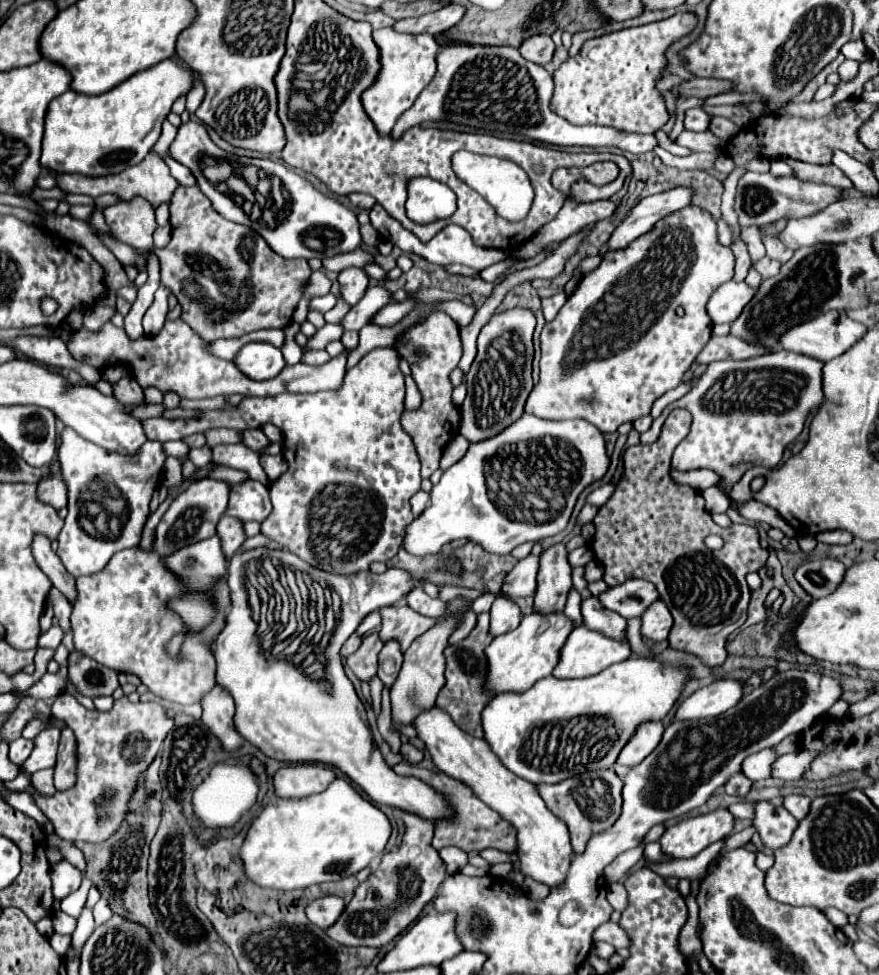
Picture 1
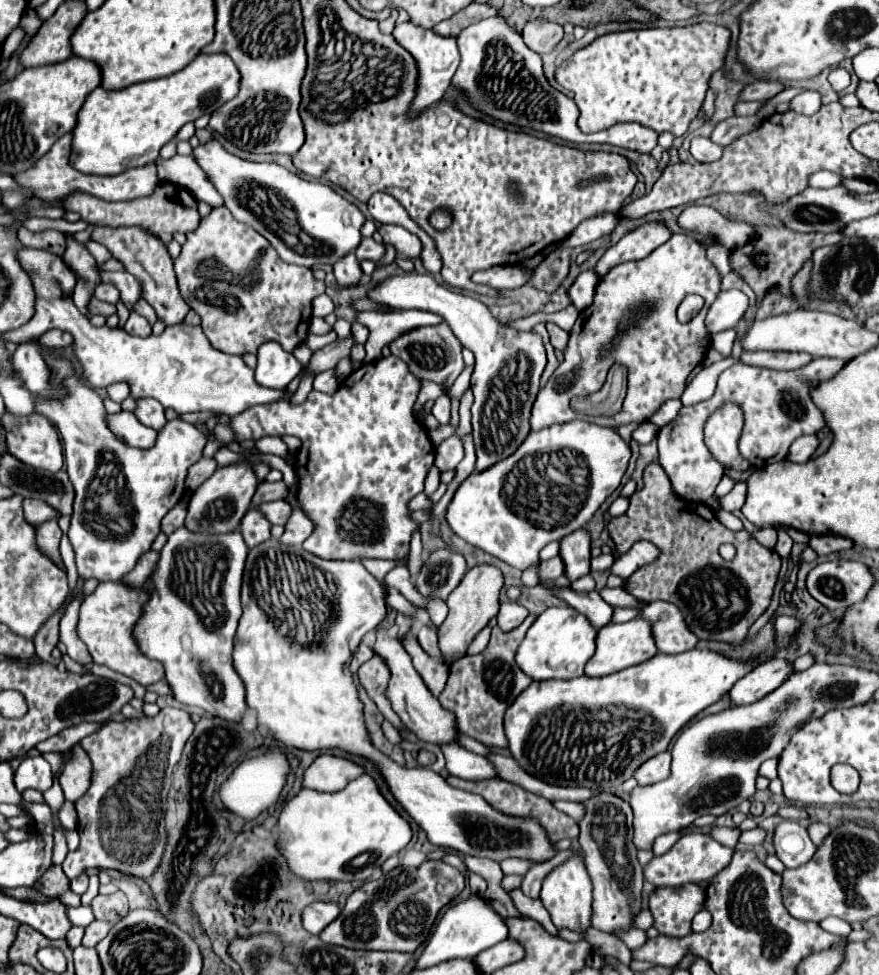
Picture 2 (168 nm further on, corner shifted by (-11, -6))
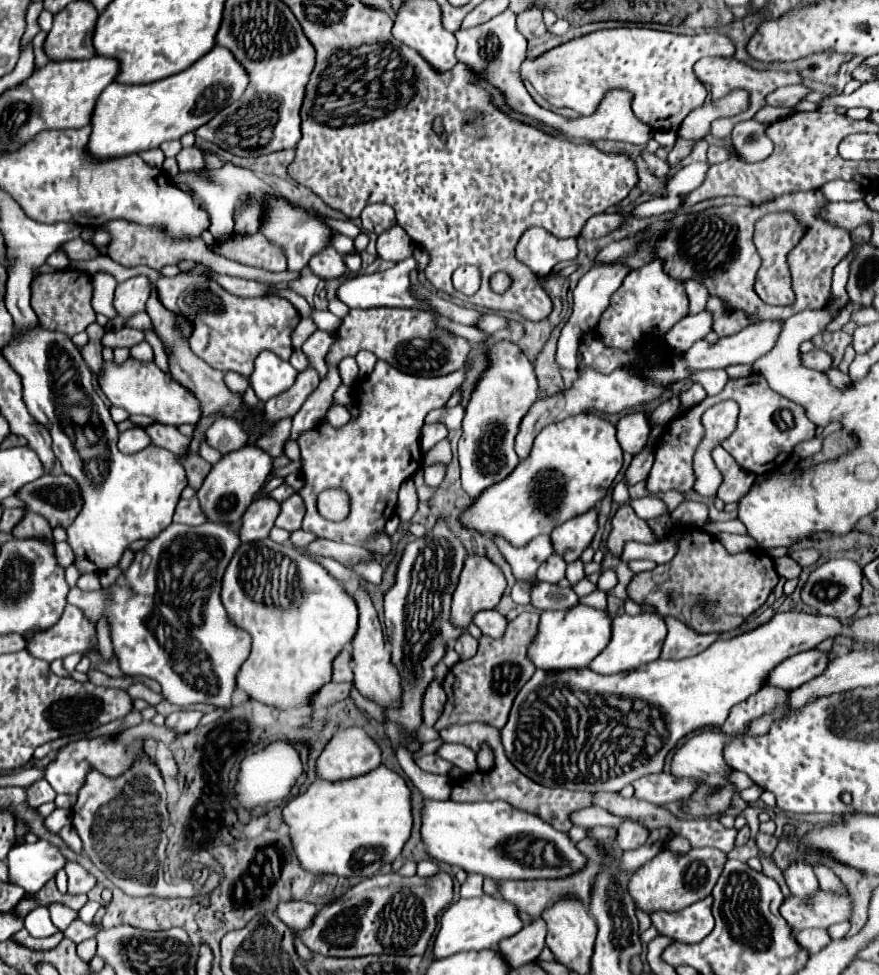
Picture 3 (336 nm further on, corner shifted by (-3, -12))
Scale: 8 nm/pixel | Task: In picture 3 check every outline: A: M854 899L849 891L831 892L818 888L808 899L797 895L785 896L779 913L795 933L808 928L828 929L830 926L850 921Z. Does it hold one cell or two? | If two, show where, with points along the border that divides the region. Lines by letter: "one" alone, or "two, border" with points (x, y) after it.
A: one

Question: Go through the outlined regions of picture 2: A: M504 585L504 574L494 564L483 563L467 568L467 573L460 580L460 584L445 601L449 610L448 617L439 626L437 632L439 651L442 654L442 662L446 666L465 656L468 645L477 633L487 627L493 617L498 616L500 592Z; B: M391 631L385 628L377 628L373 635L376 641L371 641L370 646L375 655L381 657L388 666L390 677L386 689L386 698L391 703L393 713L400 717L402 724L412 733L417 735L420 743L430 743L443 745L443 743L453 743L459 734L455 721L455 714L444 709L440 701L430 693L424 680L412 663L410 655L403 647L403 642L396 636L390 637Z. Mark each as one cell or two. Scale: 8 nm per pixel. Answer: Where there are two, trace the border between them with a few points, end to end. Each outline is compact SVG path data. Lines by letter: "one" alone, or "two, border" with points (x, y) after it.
A: one
B: one

